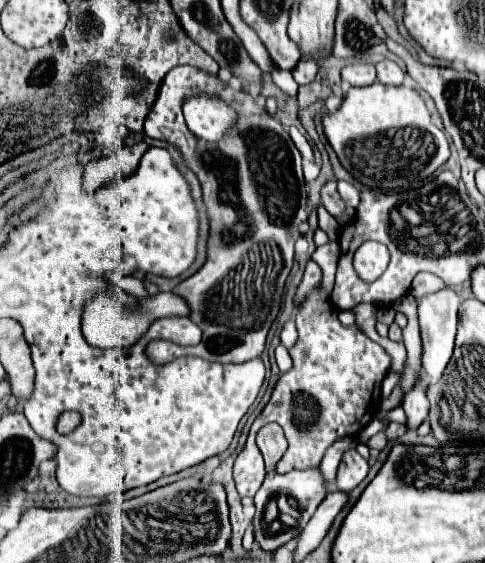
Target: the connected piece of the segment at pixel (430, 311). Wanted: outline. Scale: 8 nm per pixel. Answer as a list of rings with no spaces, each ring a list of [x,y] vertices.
[[[444,287],[432,295],[426,295],[418,301],[418,315],[420,315],[420,331],[422,331],[422,369],[426,371],[428,383],[438,383],[454,349],[454,335],[456,335],[456,323],[458,323],[458,307],[460,307],[460,297],[454,289]]]

